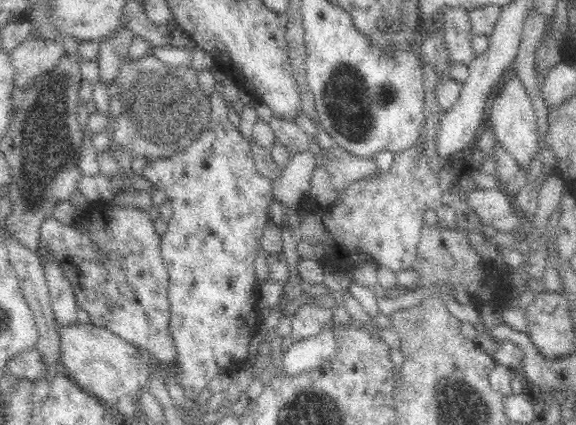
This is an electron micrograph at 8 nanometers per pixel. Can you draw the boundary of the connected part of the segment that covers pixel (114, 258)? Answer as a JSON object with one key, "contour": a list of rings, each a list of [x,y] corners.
{"contour":[[[115,201],[90,203],[87,212],[92,214],[89,228],[77,225],[66,227],[51,215],[47,216],[40,228],[40,246],[51,251],[61,263],[63,272],[71,283],[76,305],[89,313],[93,325],[107,328],[138,349],[148,350],[164,365],[173,364],[176,352],[173,341],[169,339],[169,275],[160,254],[160,236],[155,233],[150,215],[134,207],[126,208]]]}

